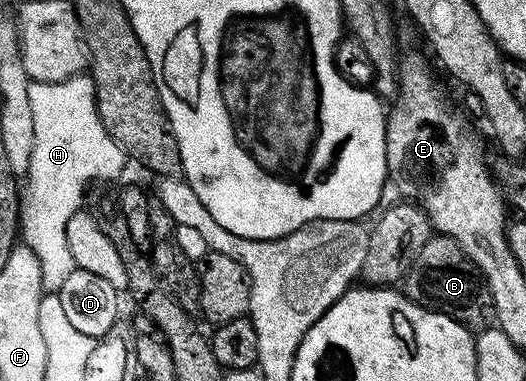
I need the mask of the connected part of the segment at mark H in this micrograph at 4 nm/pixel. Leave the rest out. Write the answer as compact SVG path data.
M76 74L62 80L59 84L40 84L32 83L29 90L29 102L33 106L33 158L27 167L25 183L27 183L27 192L25 188L25 199L21 204L21 240L27 247L33 250L33 254L37 254L37 258L41 262L41 278L43 279L43 287L47 290L58 290L65 282L65 278L69 278L69 274L75 271L75 263L73 262L73 254L69 254L69 242L67 241L67 223L69 218L73 218L73 214L80 211L85 204L85 193L96 182L111 182L114 176L119 176L123 172L123 160L125 161L125 153L121 146L117 146L117 142L105 130L105 126L99 117L99 111L95 105L95 83L91 81L90 75Z

